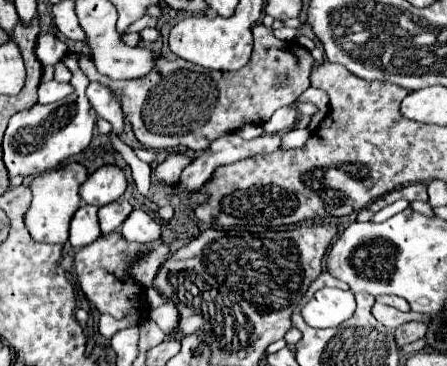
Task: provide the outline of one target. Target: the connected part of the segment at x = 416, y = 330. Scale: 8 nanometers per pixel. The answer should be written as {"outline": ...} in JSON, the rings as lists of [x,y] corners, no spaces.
{"outline":[[[408,321],[396,329],[394,337],[398,345],[406,345],[406,343],[418,341],[420,337],[424,337],[424,333],[426,333],[426,325],[422,321]]]}

